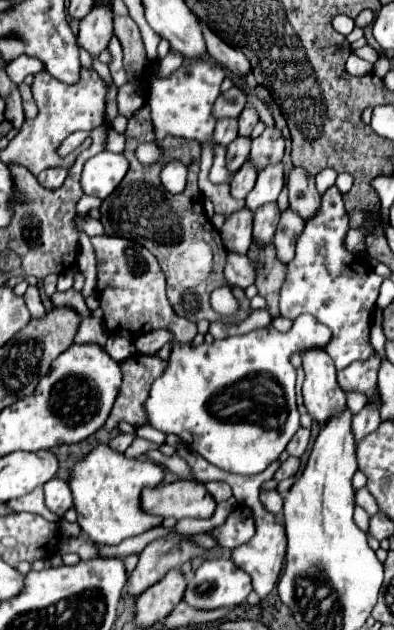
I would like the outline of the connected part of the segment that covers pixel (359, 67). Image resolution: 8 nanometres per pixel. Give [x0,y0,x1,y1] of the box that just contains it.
[346,51,372,76]

